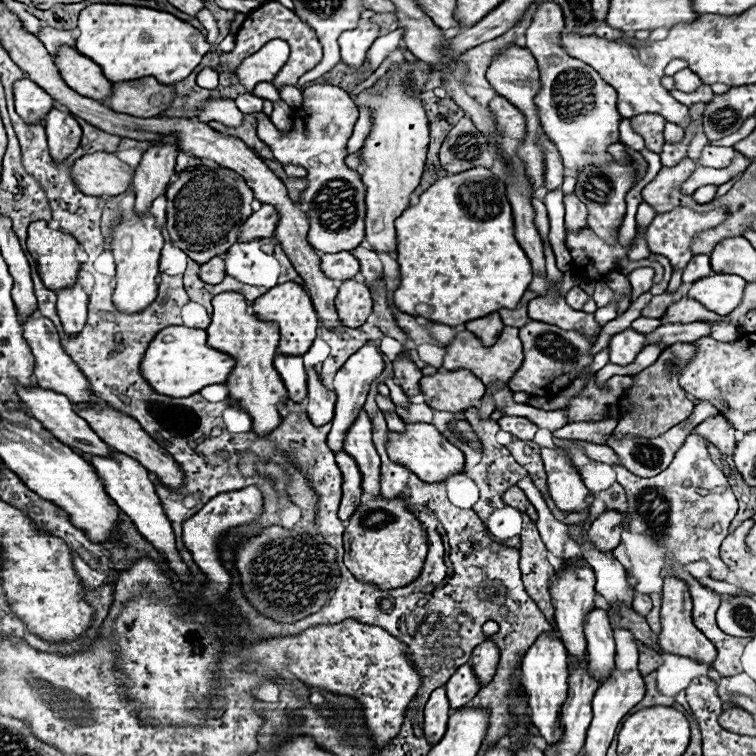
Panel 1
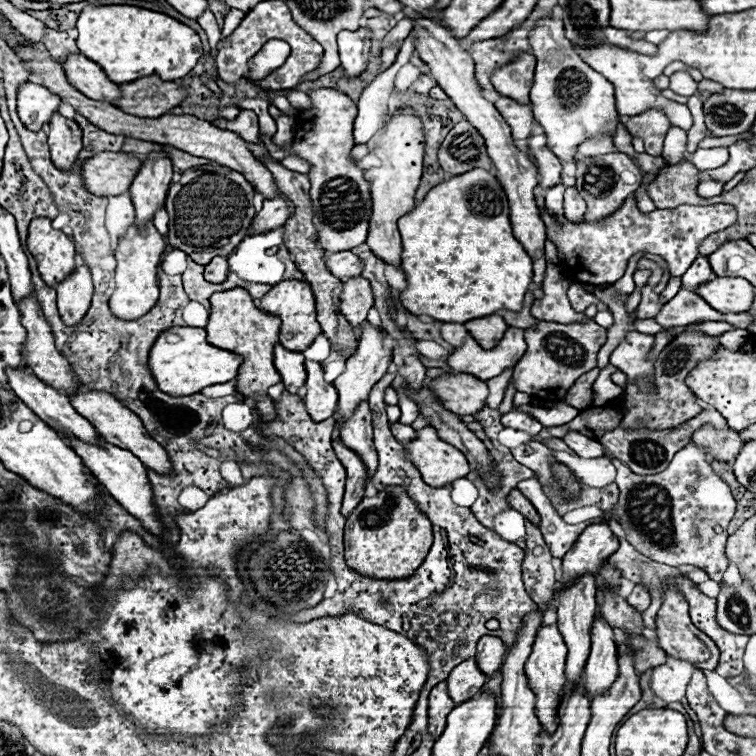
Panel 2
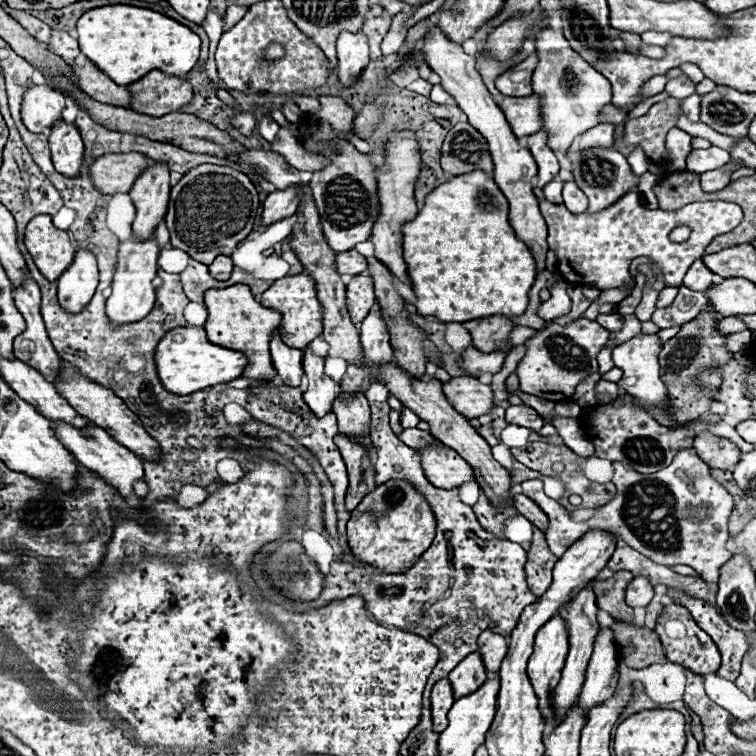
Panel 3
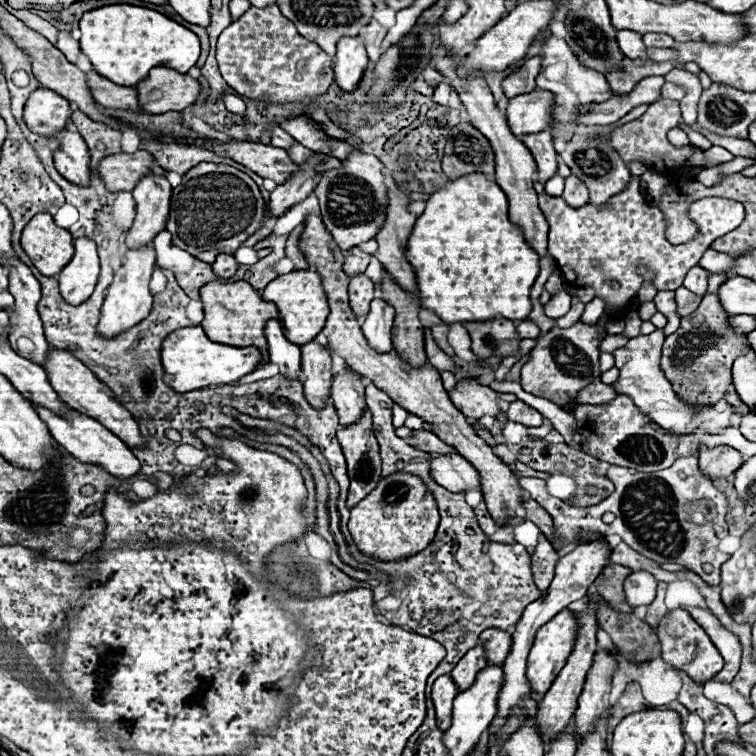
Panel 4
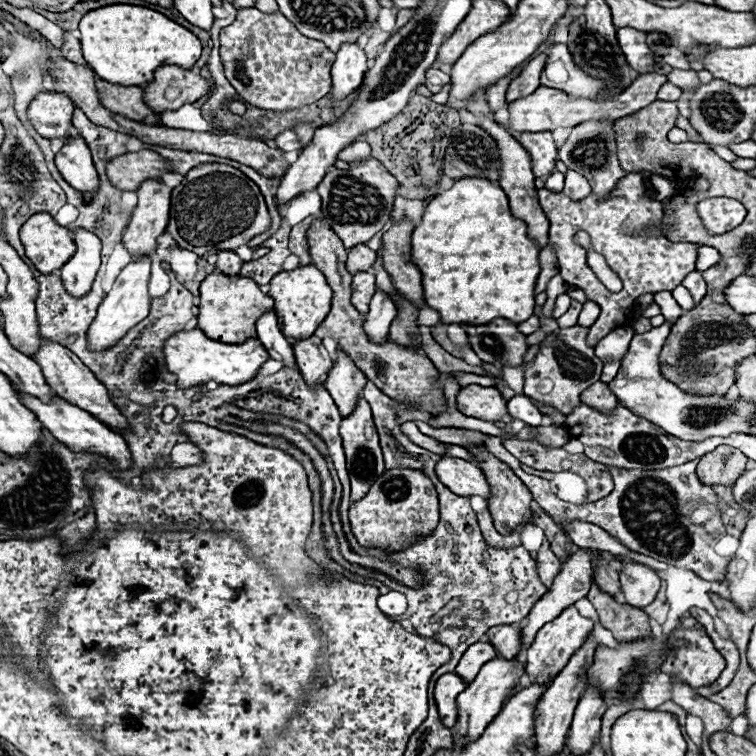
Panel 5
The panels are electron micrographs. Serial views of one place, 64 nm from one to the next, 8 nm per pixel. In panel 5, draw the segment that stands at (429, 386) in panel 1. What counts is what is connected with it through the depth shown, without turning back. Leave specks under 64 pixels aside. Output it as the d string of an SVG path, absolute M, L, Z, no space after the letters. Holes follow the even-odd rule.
M464 386L456 394L456 404L458 410L464 416L480 418L480 420L492 420L500 422L506 414L506 400L496 388L486 388L486 386Z

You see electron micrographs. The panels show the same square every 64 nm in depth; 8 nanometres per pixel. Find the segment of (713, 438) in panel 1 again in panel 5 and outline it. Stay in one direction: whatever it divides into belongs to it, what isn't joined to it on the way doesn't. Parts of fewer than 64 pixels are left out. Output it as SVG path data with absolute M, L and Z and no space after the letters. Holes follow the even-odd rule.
M718 446L714 452L708 452L700 458L698 464L698 478L706 484L724 484L724 486L734 486L742 470L746 468L748 458L732 448L732 446Z

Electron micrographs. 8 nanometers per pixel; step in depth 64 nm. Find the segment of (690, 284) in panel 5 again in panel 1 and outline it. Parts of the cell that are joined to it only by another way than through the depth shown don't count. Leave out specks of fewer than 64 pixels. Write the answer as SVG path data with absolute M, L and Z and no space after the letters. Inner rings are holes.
M696 254L688 266L684 268L684 274L682 274L682 282L684 284L692 284L696 282L698 278L706 278L712 274L712 268L710 268L710 256L708 254Z

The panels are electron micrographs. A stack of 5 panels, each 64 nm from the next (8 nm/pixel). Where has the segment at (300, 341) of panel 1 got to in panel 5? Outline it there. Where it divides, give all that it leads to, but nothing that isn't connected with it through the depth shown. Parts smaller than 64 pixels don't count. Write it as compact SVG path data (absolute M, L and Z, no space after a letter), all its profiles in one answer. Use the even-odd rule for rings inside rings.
M312 264L290 270L290 272L278 272L270 280L270 290L268 296L274 298L276 306L274 312L280 320L280 328L286 338L310 338L310 334L316 332L316 328L322 324L322 320L330 312L330 300L332 300L332 290L324 280L324 274L314 268Z

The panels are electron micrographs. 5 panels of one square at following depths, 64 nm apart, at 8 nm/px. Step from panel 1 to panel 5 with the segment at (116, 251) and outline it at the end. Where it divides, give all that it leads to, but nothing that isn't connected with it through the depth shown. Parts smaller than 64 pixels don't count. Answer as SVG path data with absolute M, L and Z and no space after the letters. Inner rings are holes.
M132 256L132 262L122 268L112 290L98 306L98 314L94 322L90 324L88 342L92 350L104 350L108 346L114 346L130 328L134 328L138 322L142 322L148 316L150 310L148 280L150 280L150 256Z

